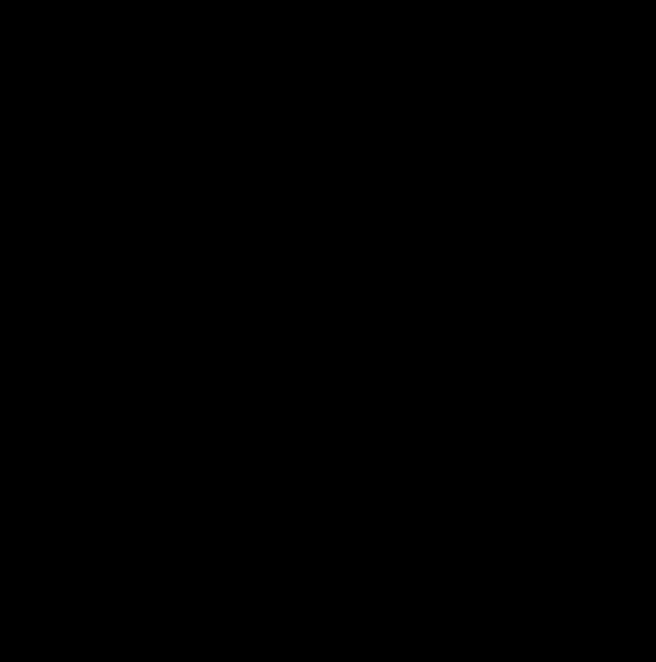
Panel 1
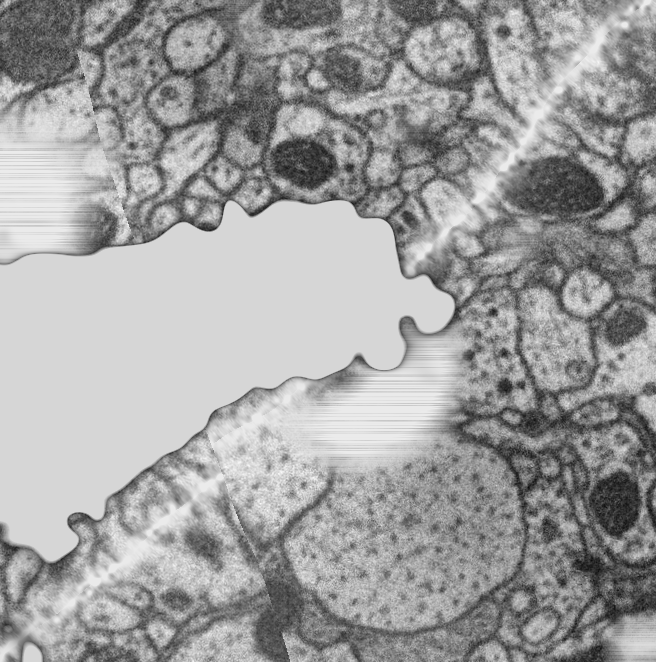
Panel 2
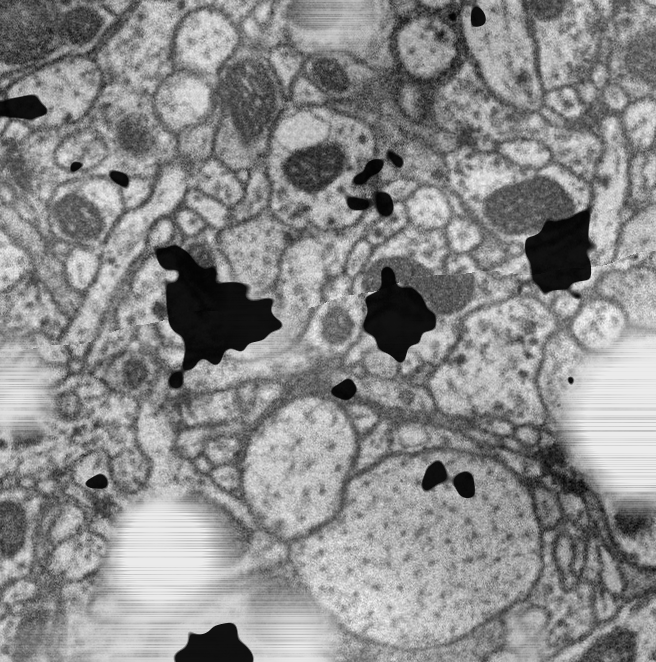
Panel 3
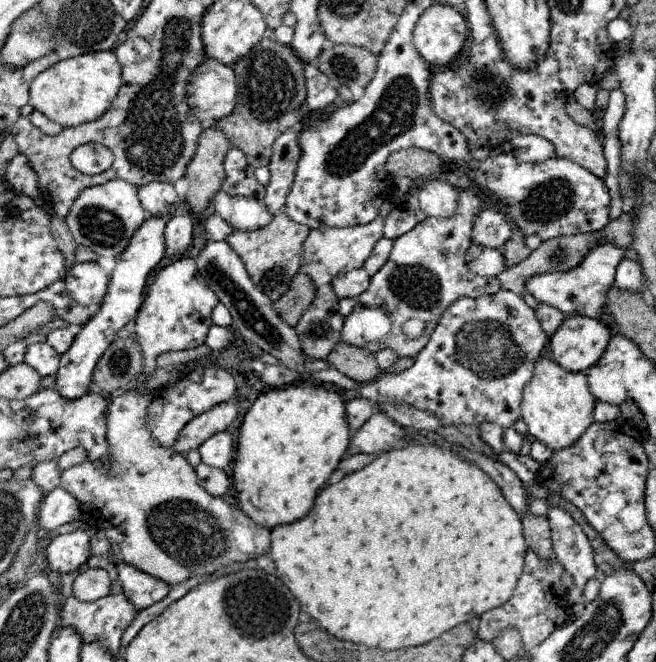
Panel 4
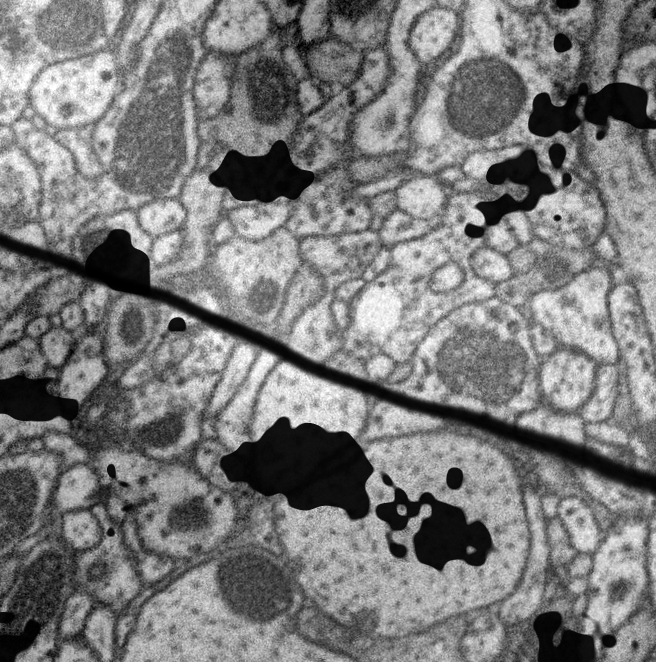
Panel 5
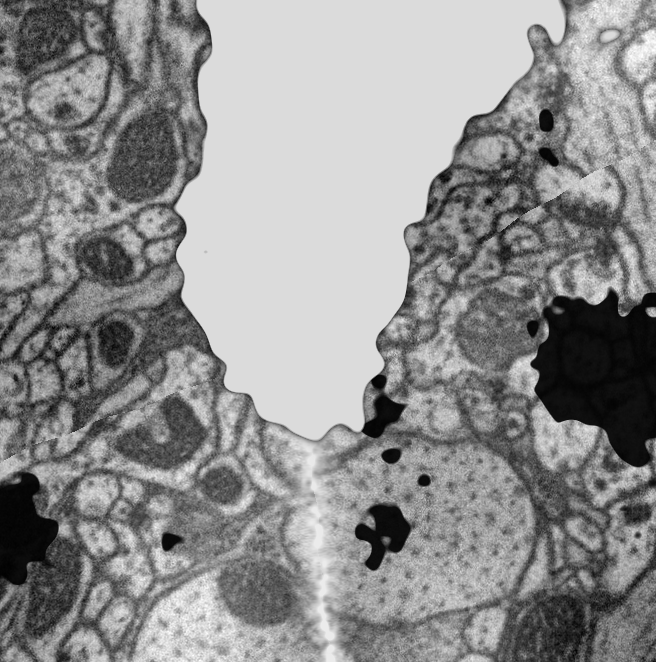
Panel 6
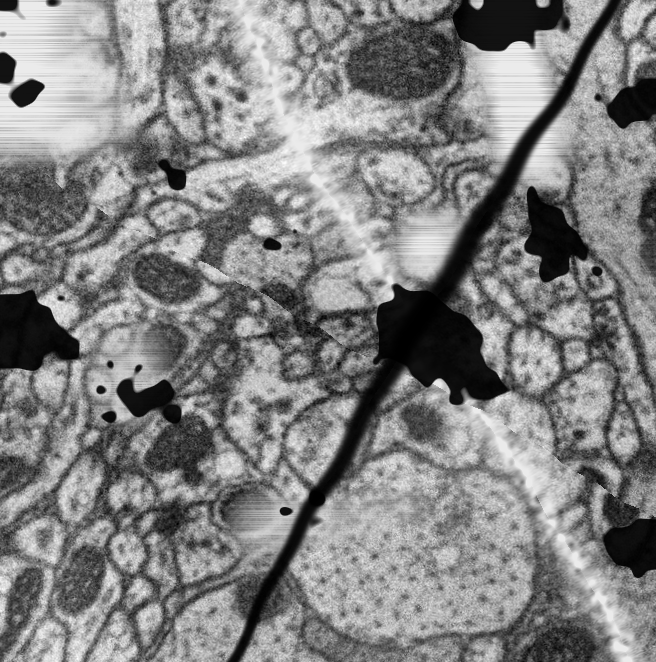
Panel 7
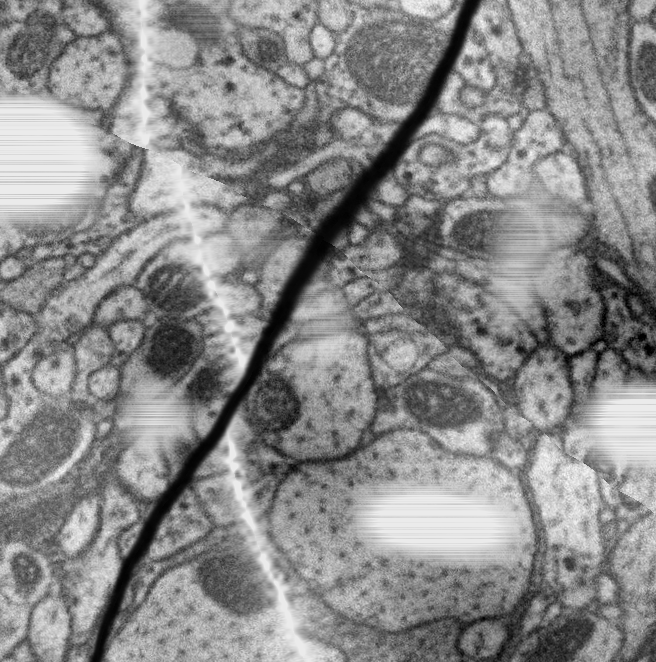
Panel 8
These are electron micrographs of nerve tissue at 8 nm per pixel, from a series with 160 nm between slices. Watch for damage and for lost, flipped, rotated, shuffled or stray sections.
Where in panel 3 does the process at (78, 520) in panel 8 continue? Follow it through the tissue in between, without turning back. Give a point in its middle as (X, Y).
(129, 241)

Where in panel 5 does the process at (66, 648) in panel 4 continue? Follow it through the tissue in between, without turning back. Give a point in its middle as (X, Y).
(74, 617)

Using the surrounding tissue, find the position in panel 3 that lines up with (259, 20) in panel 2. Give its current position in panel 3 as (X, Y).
(251, 31)

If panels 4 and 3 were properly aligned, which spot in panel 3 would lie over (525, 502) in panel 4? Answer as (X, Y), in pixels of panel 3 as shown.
(544, 500)

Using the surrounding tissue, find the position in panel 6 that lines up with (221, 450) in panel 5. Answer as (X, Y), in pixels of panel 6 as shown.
(227, 471)

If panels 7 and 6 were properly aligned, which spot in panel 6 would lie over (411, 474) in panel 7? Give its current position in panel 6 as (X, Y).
(420, 450)

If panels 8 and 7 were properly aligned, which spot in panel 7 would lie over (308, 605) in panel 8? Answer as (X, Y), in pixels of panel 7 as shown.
(314, 621)

